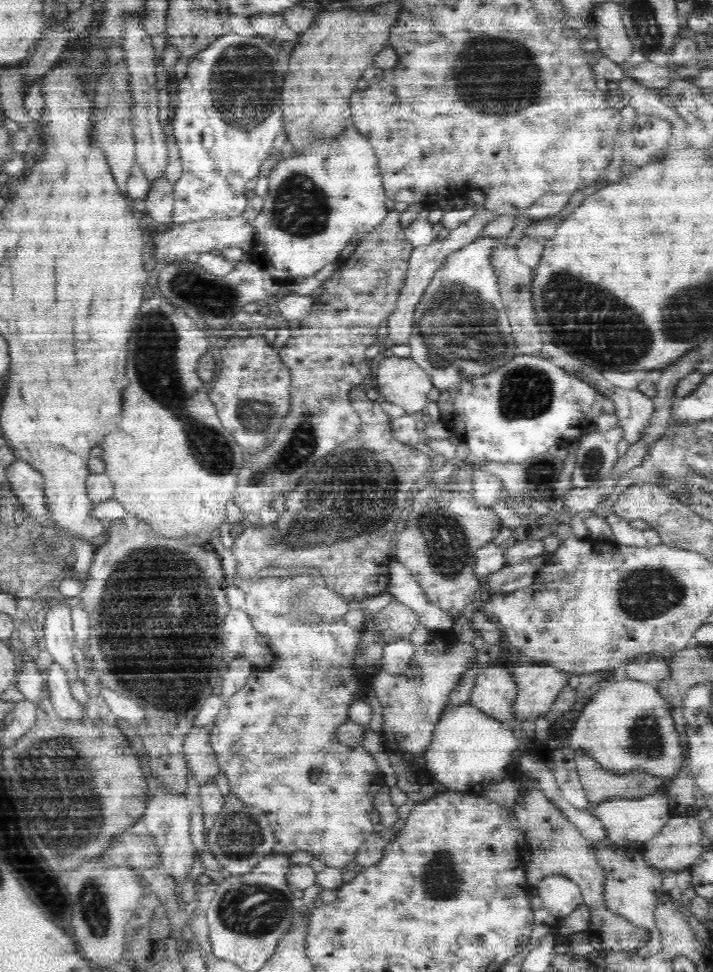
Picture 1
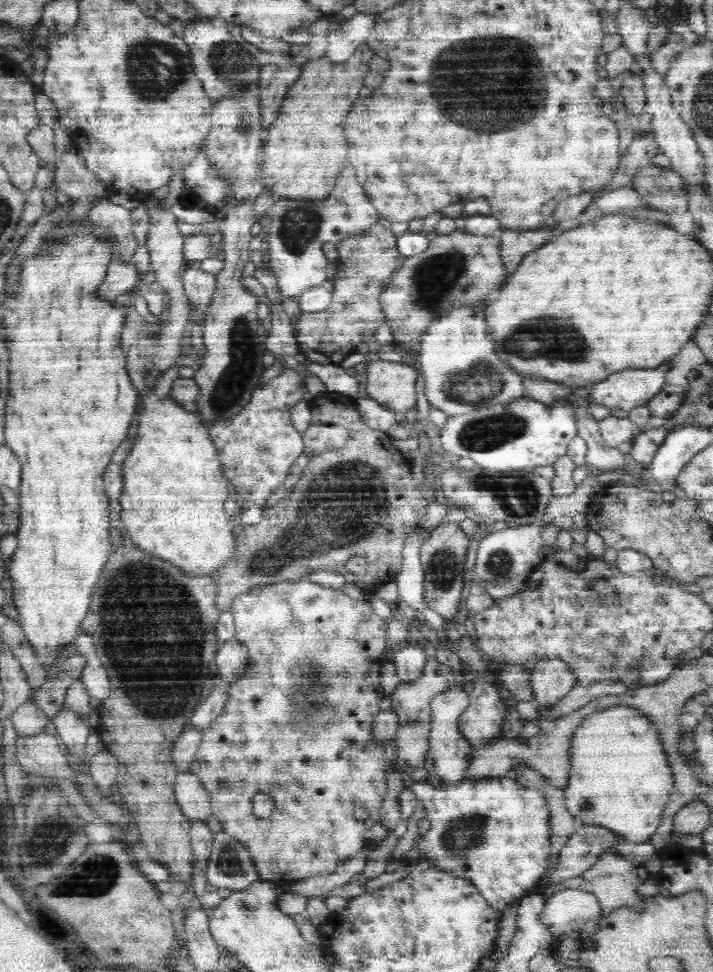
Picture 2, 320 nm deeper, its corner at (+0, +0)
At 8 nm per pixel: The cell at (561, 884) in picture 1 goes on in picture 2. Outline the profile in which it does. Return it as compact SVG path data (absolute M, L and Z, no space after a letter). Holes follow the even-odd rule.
M580 888L556 891L545 900L539 919L548 926L553 936L582 938L594 932L600 920L600 906L593 893Z

